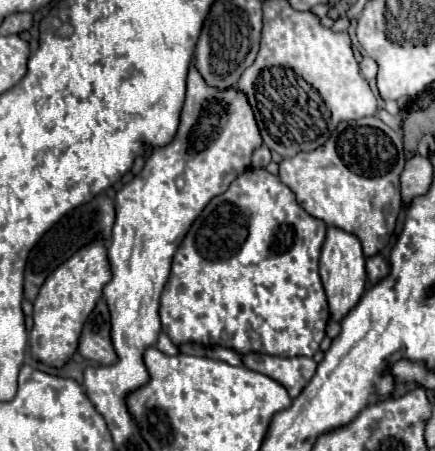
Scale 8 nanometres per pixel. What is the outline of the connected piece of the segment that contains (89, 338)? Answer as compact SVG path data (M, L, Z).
M102 299L94 307L94 311L90 313L82 329L82 335L78 341L78 353L84 359L90 359L102 365L116 363L116 353L110 343L110 315Z

